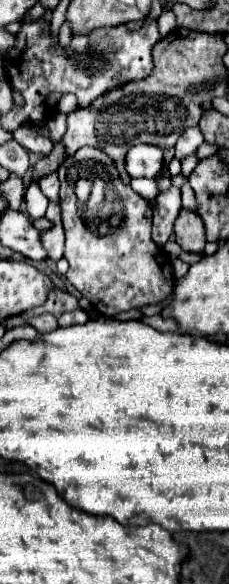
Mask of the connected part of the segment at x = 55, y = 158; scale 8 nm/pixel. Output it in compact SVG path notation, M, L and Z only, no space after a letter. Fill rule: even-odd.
M60 143L54 145L54 151L48 155L48 157L42 157L38 163L36 163L36 175L34 175L34 181L40 179L42 175L48 175L52 171L58 169L58 165L64 161L64 149Z

